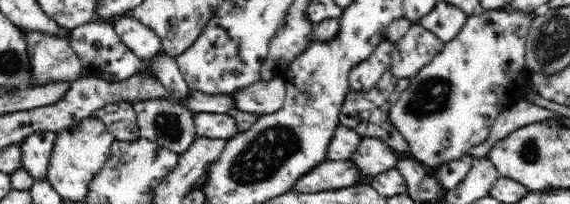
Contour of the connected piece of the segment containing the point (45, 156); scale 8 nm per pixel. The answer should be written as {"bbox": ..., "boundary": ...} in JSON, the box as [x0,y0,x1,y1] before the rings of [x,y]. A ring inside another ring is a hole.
{"bbox":[19,131,55,179],"boundary":[[[37,131],[19,143],[21,168],[29,172],[34,179],[45,179],[55,132]]]}

